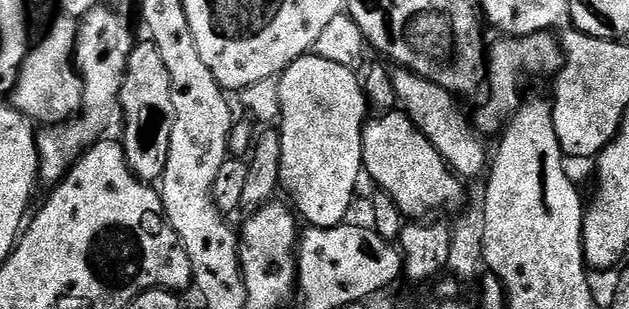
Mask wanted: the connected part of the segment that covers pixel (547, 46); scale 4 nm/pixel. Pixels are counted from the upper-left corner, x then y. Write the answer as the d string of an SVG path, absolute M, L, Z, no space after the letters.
M552 32L500 38L500 41L493 48L491 45L486 52L486 84L487 87L492 87L492 97L477 110L476 116L474 112L475 127L484 134L496 131L499 133L510 113L517 107L516 95L520 92L520 79L531 72L541 72L542 75L552 78L563 66L564 53L559 39Z

